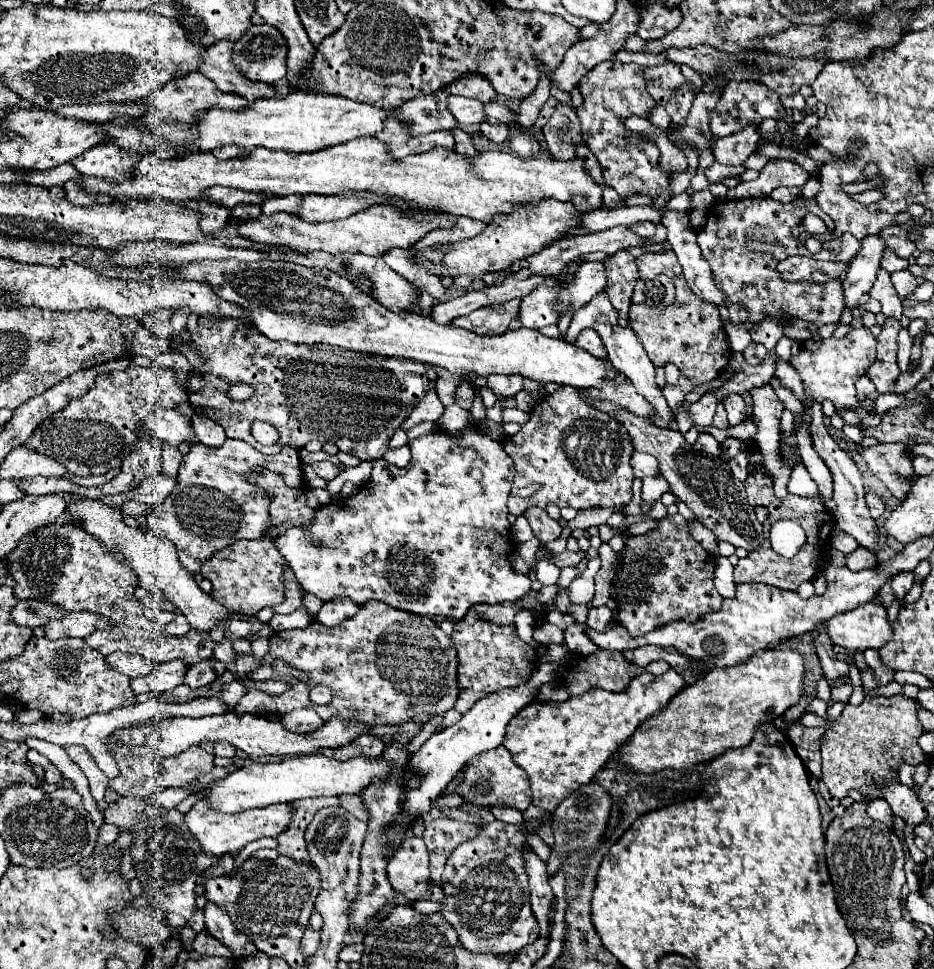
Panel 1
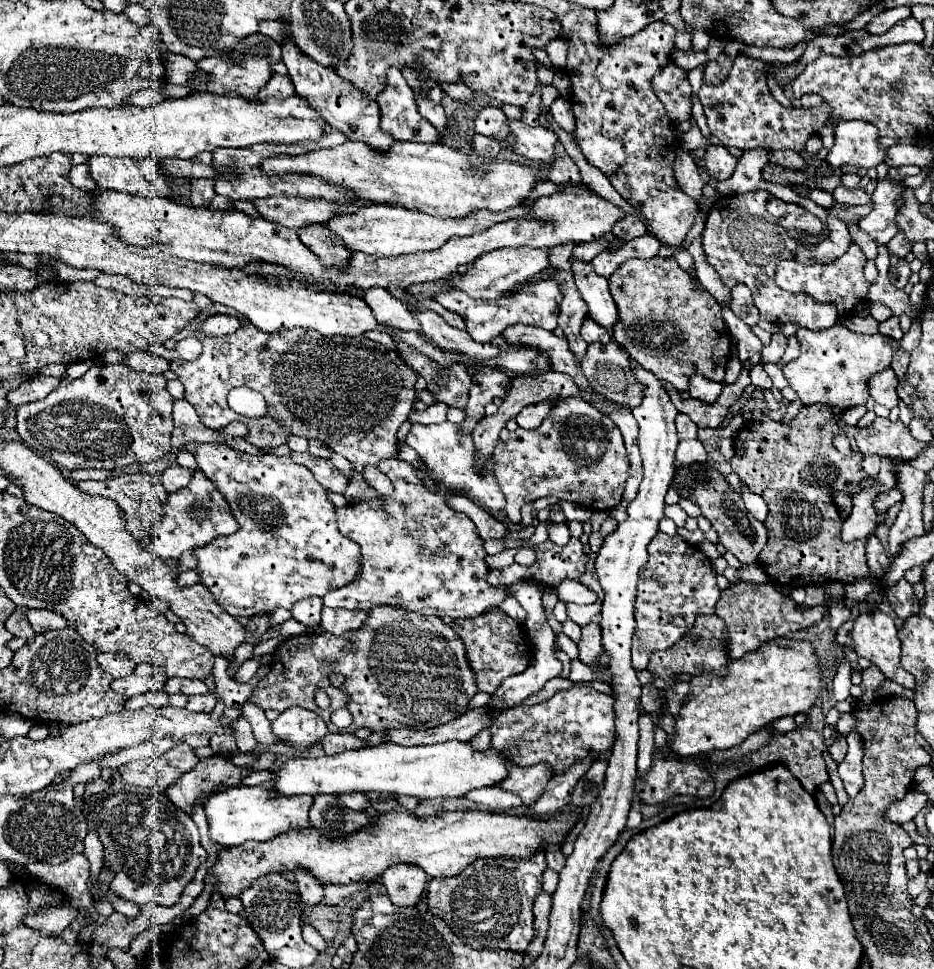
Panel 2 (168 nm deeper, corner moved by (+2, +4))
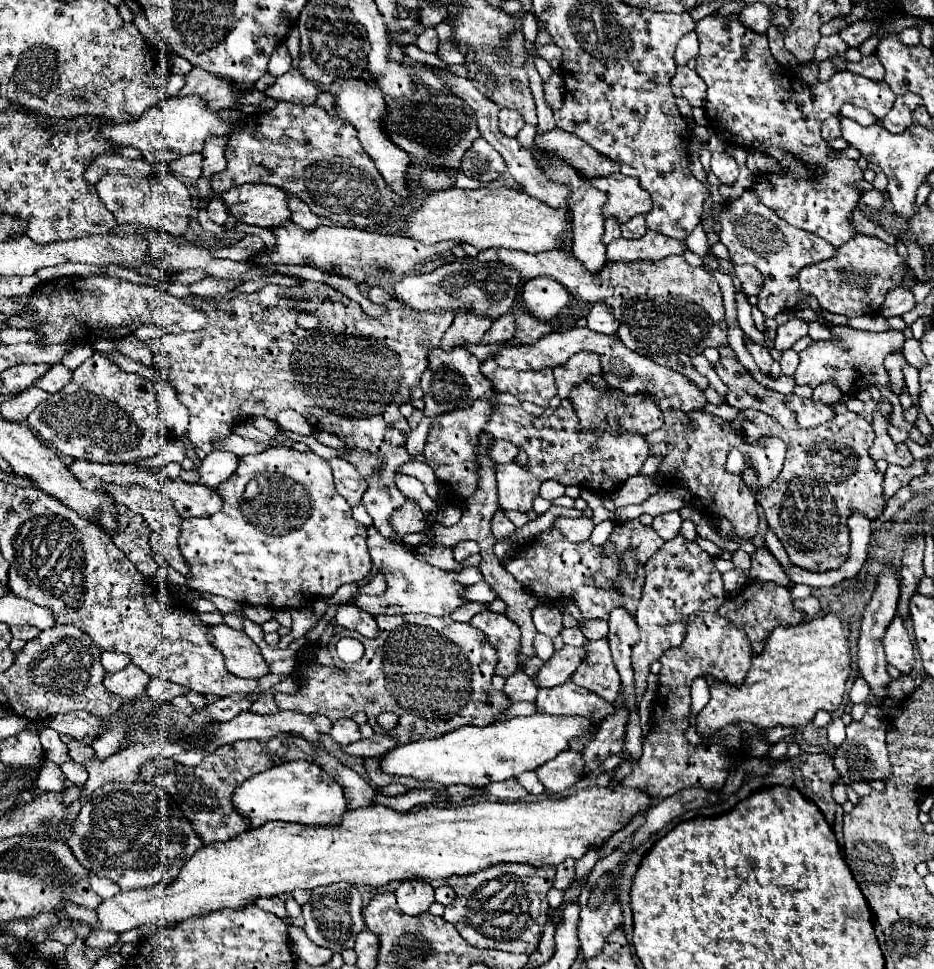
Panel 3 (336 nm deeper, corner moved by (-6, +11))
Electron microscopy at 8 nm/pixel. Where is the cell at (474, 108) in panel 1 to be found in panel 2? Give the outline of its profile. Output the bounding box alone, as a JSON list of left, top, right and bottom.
[476,107,510,143]

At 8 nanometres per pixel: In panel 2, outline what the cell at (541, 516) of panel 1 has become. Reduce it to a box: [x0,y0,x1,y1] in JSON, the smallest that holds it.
[548,523,570,545]

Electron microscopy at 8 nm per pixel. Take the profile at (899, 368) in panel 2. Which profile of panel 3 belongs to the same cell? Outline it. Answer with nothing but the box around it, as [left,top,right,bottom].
[902,364,918,402]

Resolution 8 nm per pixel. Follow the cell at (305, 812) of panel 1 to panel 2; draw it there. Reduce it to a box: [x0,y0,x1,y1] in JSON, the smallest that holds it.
[294,871,324,905]

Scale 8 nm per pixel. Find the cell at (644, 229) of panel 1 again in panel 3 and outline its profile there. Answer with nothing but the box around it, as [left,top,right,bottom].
[620,216,648,240]

